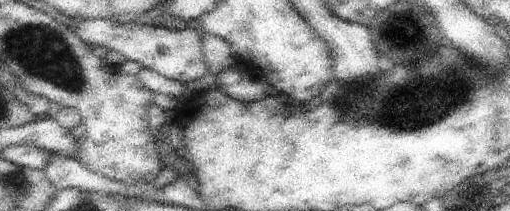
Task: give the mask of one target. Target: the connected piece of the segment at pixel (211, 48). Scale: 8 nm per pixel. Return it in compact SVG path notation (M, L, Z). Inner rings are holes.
M205 31L199 33L201 39L203 39L205 61L211 73L219 75L219 73L223 73L223 71L227 71L229 67L235 65L238 60L230 43L227 43L222 37L208 34Z

